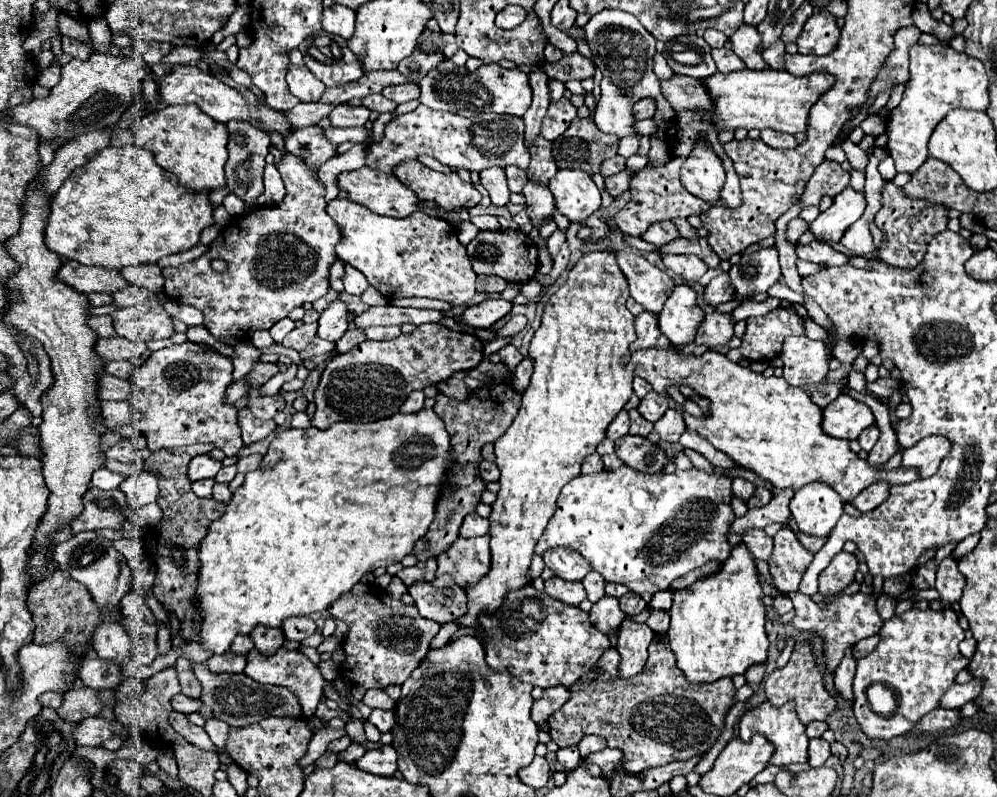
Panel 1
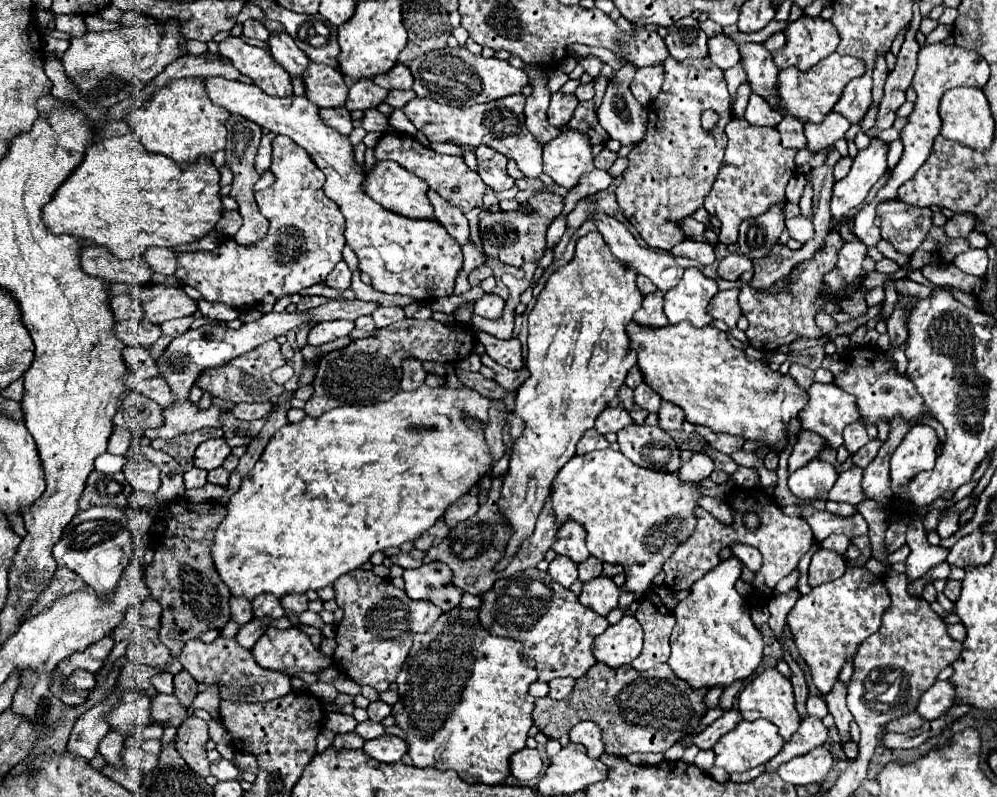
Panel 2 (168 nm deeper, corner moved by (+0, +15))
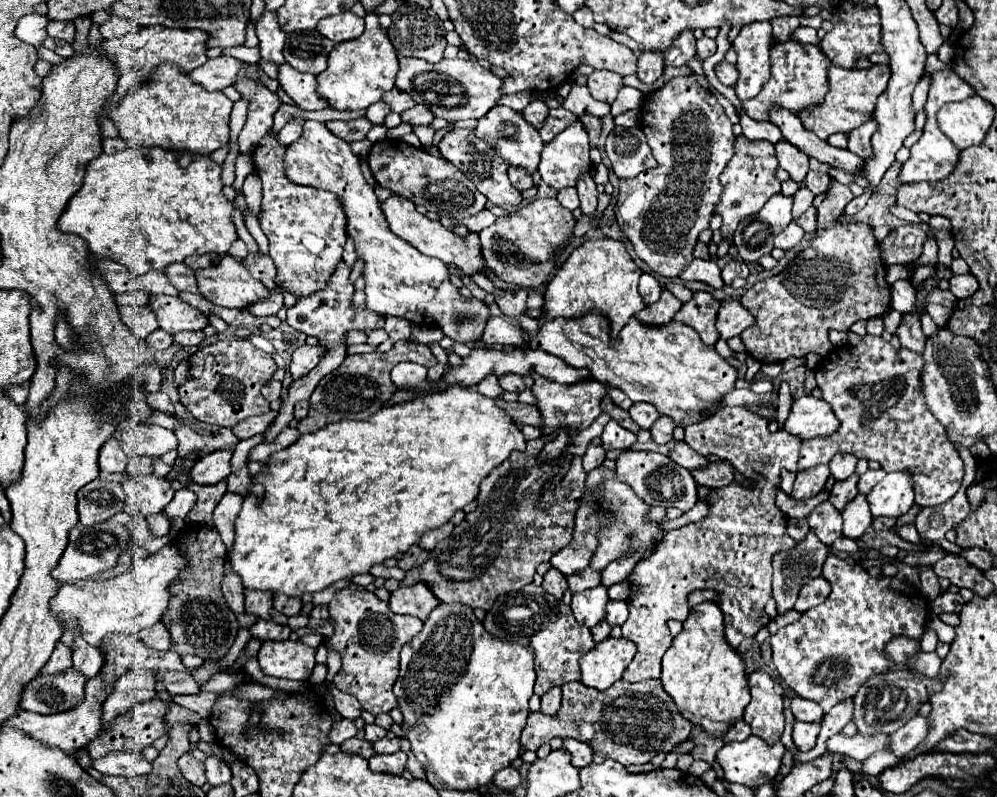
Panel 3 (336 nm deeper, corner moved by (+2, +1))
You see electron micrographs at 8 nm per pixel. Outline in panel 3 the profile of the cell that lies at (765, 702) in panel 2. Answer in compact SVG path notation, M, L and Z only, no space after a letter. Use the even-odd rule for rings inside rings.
M756 670L748 676L750 704L744 708L744 722L752 726L752 734L774 744L784 732L784 698L776 692L774 680Z

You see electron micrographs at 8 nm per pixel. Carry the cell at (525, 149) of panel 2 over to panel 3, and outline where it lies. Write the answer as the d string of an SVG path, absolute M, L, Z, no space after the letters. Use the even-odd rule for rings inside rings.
M494 106L494 110L490 110L490 114L486 114L484 118L478 120L476 134L478 134L478 138L486 138L496 148L498 156L506 158L506 162L510 162L510 166L524 166L530 174L534 170L538 170L544 142L542 142L538 130L534 126L530 126L520 112L506 108L506 106Z

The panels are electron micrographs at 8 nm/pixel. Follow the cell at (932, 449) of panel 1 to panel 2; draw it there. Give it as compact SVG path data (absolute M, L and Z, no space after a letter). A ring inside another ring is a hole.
M916 424L900 442L890 460L892 492L902 496L904 484L922 470L930 470L936 460L936 448L940 446L938 434L932 426Z

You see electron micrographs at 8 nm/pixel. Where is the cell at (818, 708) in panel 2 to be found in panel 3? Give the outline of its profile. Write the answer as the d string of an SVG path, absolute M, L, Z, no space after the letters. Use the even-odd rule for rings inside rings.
M794 696L790 700L790 712L794 714L796 720L802 720L802 722L816 722L824 716L822 708L816 702L810 702L810 700L800 698L800 696Z

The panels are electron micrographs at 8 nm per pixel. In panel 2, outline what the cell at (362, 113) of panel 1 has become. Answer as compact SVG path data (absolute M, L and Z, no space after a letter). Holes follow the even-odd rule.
M310 64L308 76L304 76L304 84L306 84L306 98L312 100L320 108L340 108L348 100L348 84L346 84L346 78L336 68L328 68L324 64Z

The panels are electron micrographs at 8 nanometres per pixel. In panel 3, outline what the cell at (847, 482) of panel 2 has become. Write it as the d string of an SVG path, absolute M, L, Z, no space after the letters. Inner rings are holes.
M858 494L842 512L844 518L844 528L842 534L850 540L858 540L872 524L872 514L866 506L866 496Z

